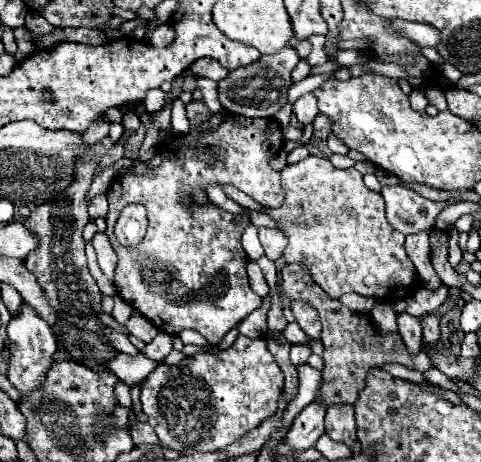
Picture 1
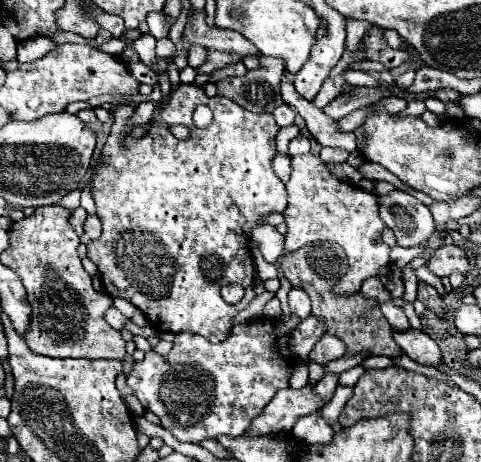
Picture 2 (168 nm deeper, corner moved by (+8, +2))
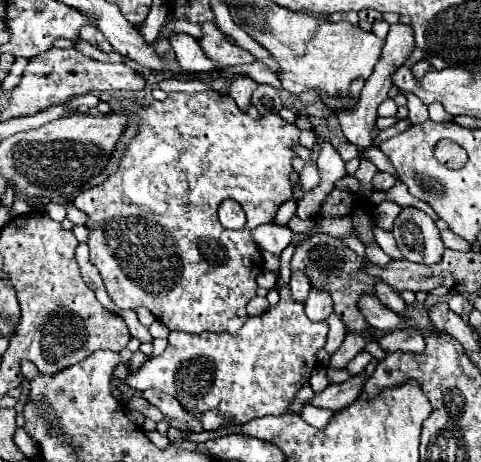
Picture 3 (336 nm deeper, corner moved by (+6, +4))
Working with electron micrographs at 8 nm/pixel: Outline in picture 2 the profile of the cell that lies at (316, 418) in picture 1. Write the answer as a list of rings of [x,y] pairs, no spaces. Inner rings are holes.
[[[324,375],[324,377],[314,385],[314,393],[316,393],[320,399],[330,401],[332,395],[334,395],[336,385],[338,385],[338,375]]]

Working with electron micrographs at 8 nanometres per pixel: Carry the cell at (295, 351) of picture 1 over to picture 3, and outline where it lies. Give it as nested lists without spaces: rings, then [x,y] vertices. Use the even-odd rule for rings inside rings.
[[[312,287],[310,293],[308,293],[308,299],[306,299],[306,315],[312,319],[312,321],[326,321],[332,313],[332,297],[330,293],[322,291],[322,289],[316,289]]]

